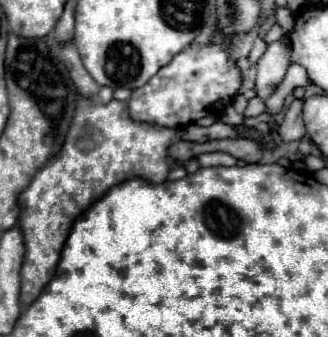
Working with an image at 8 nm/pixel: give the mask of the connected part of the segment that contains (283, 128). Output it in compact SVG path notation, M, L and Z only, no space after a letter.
M296 98L288 110L286 110L286 116L280 124L280 130L278 130L278 136L280 140L288 142L288 140L302 140L306 136L306 128L302 124L302 106L304 102L300 98Z

